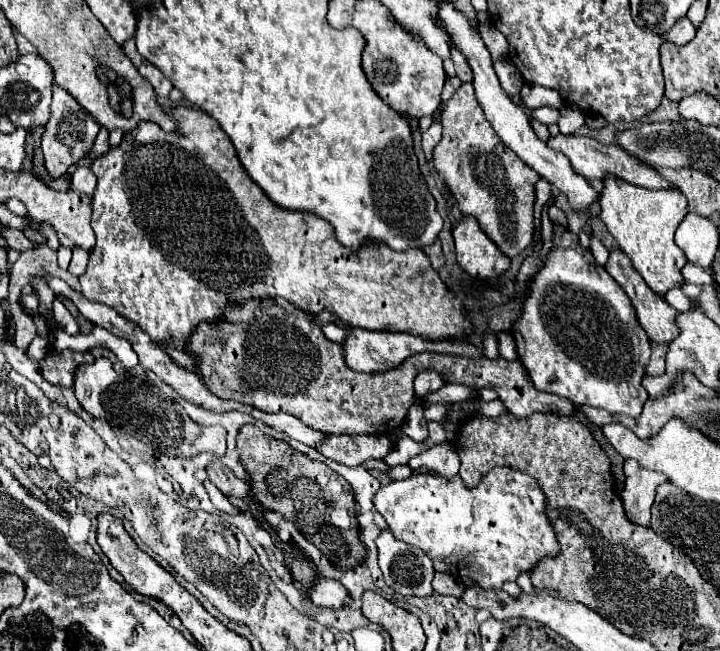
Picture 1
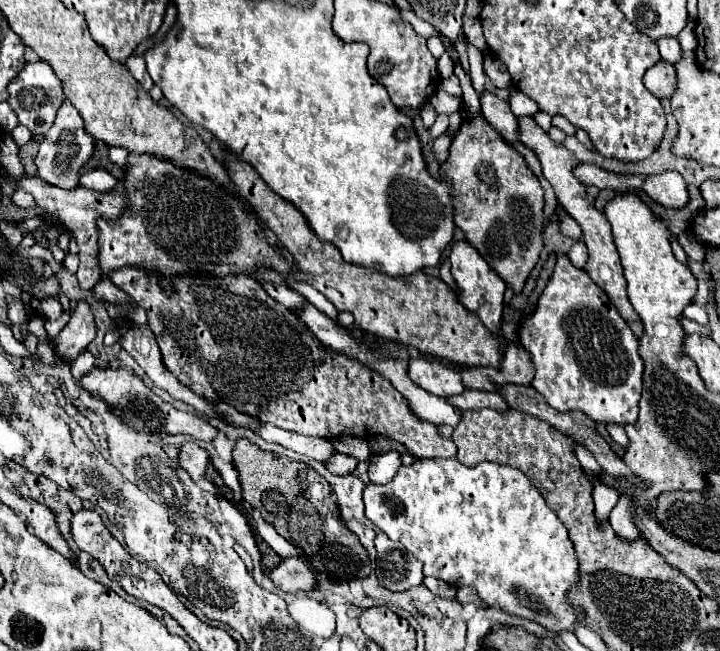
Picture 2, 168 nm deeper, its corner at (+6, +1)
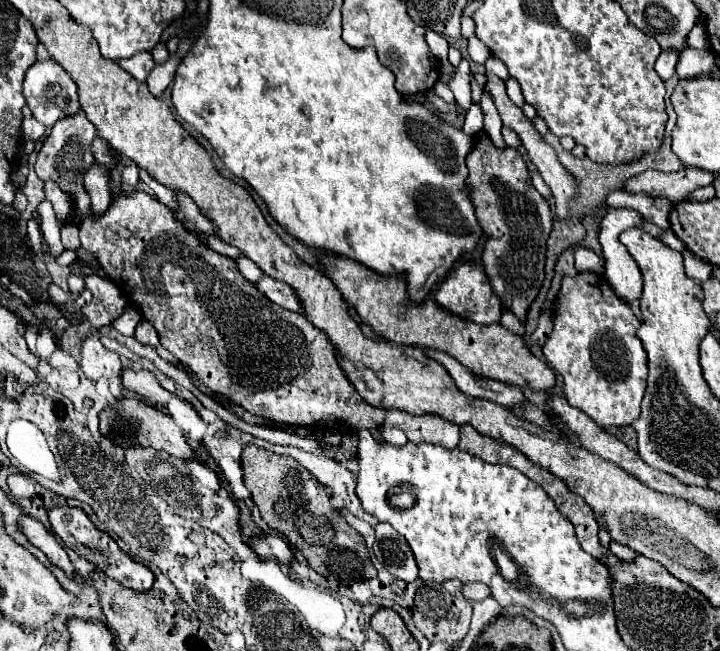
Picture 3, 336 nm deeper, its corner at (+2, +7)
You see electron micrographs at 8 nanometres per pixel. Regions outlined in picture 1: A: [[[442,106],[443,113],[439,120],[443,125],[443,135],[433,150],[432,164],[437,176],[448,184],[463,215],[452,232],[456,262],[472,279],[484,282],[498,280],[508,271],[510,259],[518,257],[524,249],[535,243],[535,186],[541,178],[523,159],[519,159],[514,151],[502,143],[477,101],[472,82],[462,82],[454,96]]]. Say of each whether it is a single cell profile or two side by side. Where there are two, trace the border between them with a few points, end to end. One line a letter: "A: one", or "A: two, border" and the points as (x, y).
A: two, border (463, 216), (472, 217), (487, 237), (509, 259)

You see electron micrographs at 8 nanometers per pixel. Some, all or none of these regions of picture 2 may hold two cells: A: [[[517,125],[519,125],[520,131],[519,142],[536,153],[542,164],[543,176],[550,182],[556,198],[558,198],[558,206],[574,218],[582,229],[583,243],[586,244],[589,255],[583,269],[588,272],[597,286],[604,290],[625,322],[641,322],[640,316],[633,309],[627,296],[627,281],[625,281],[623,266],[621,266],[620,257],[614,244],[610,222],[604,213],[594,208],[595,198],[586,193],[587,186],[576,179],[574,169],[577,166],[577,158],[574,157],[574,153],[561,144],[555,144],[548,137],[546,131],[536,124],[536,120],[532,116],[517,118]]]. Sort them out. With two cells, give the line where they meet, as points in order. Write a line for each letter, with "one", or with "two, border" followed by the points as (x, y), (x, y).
A: one

